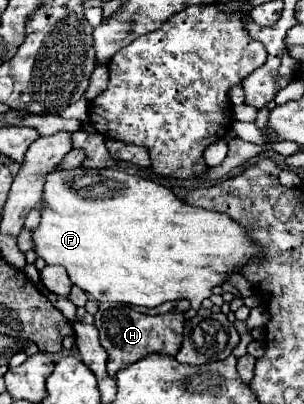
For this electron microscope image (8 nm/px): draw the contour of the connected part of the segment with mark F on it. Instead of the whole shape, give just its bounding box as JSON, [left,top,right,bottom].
[31,168,259,310]

